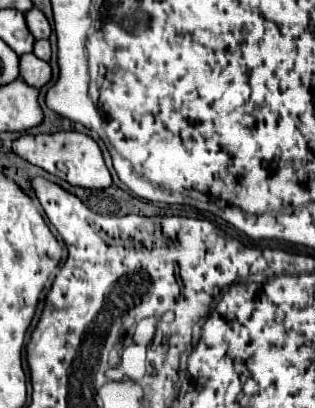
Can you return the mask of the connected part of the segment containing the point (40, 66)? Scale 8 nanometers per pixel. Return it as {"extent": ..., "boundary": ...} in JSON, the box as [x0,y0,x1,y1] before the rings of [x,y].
{"extent":[20,54,52,88],"boundary":[[[34,54],[20,56],[20,76],[26,84],[42,88],[52,80],[52,68],[48,62],[36,58]]]}

